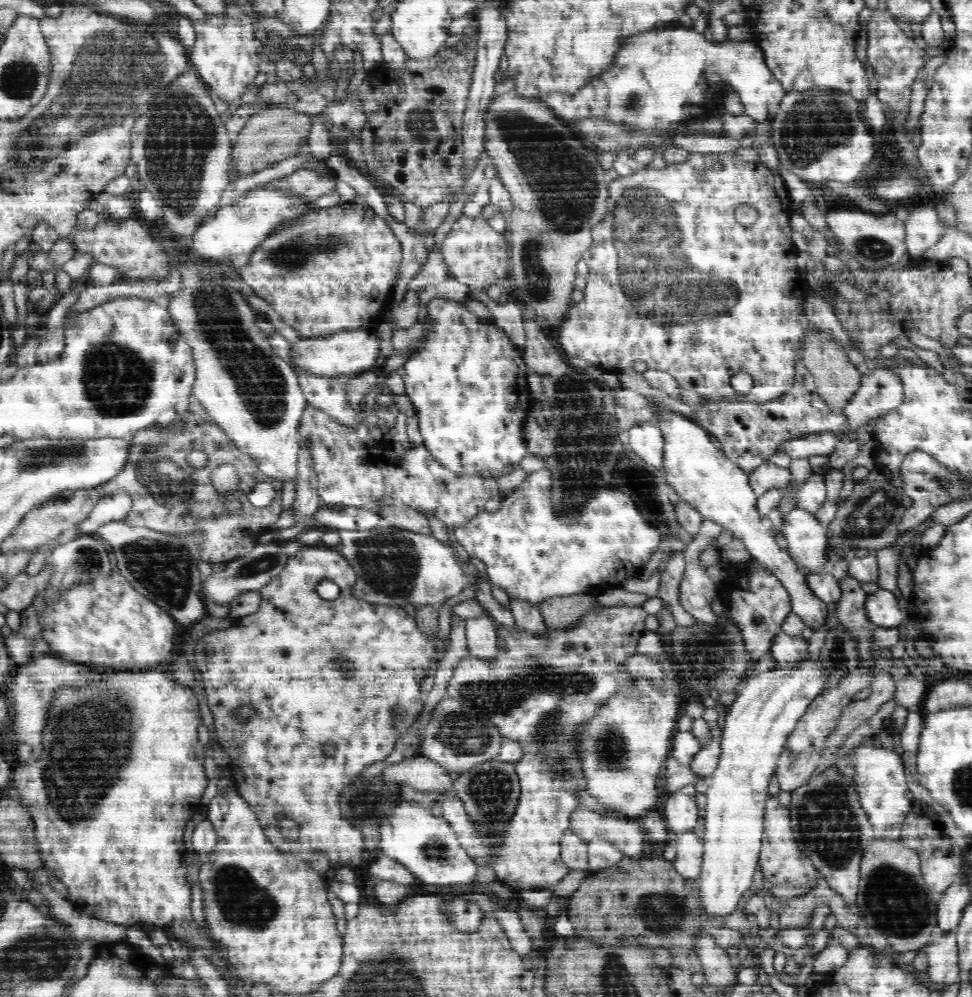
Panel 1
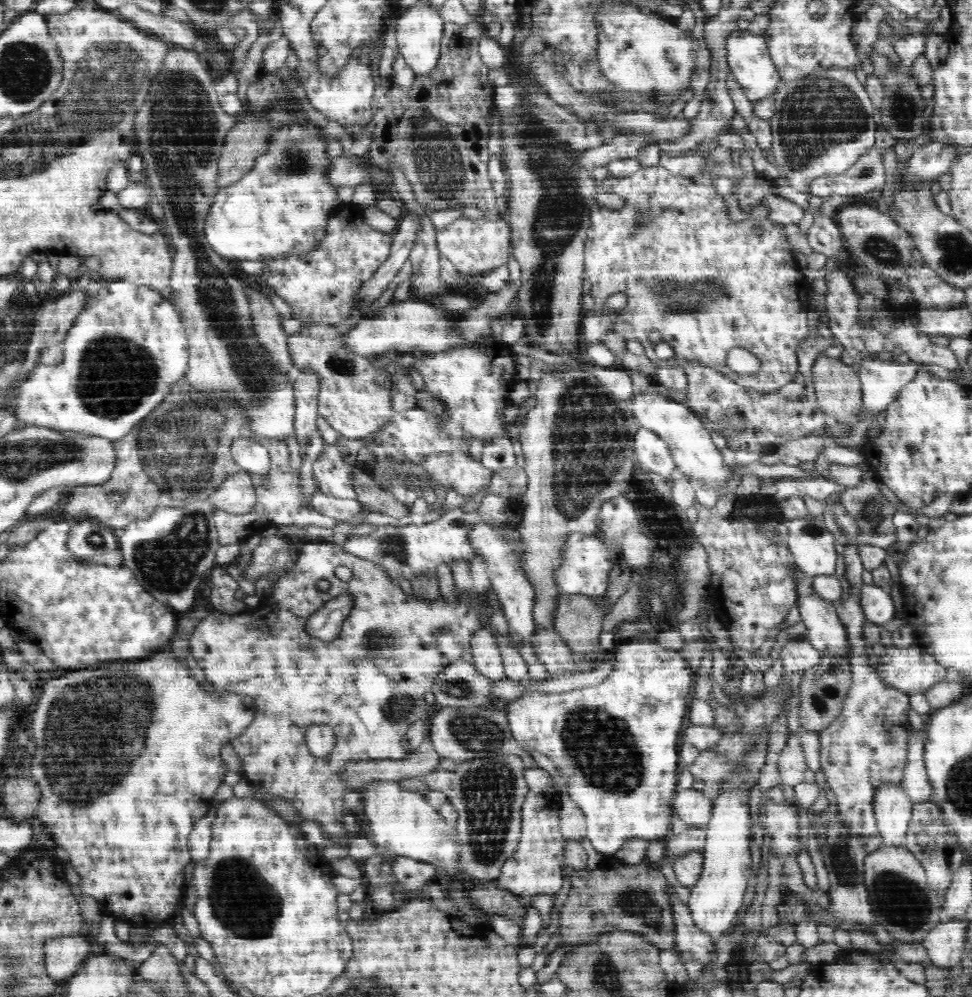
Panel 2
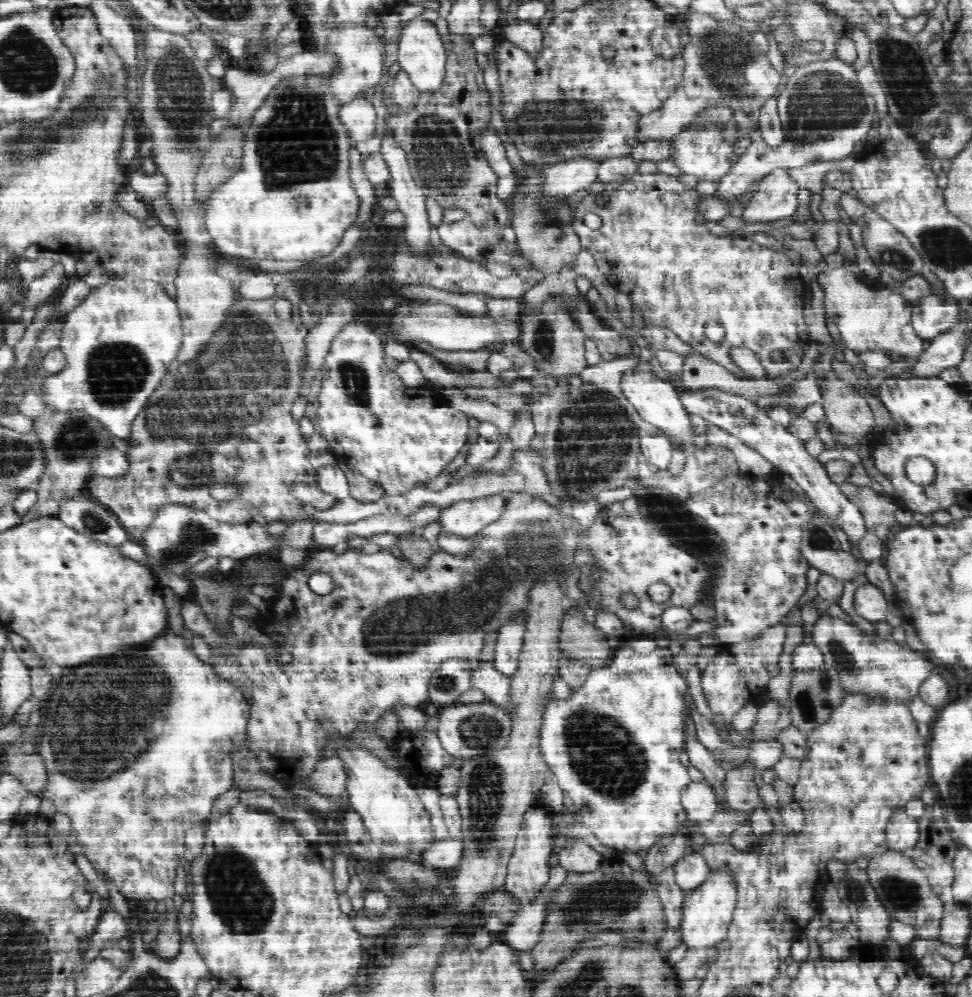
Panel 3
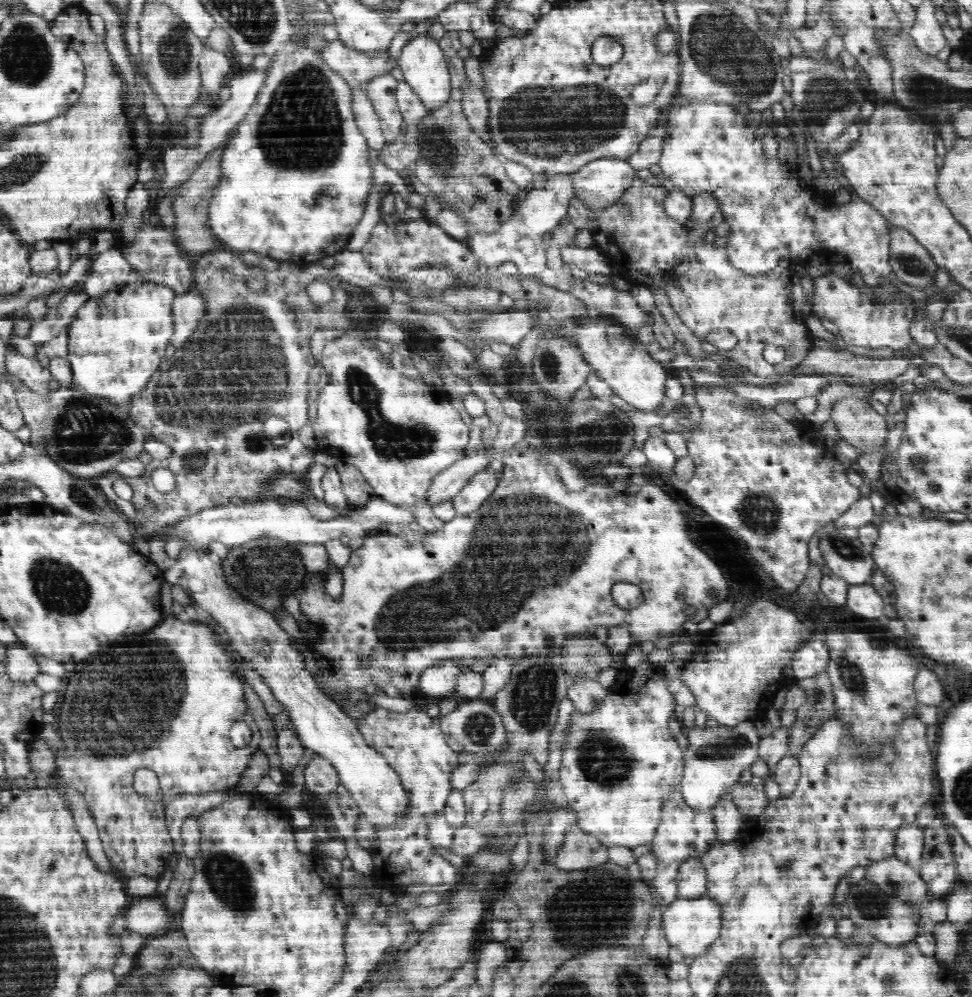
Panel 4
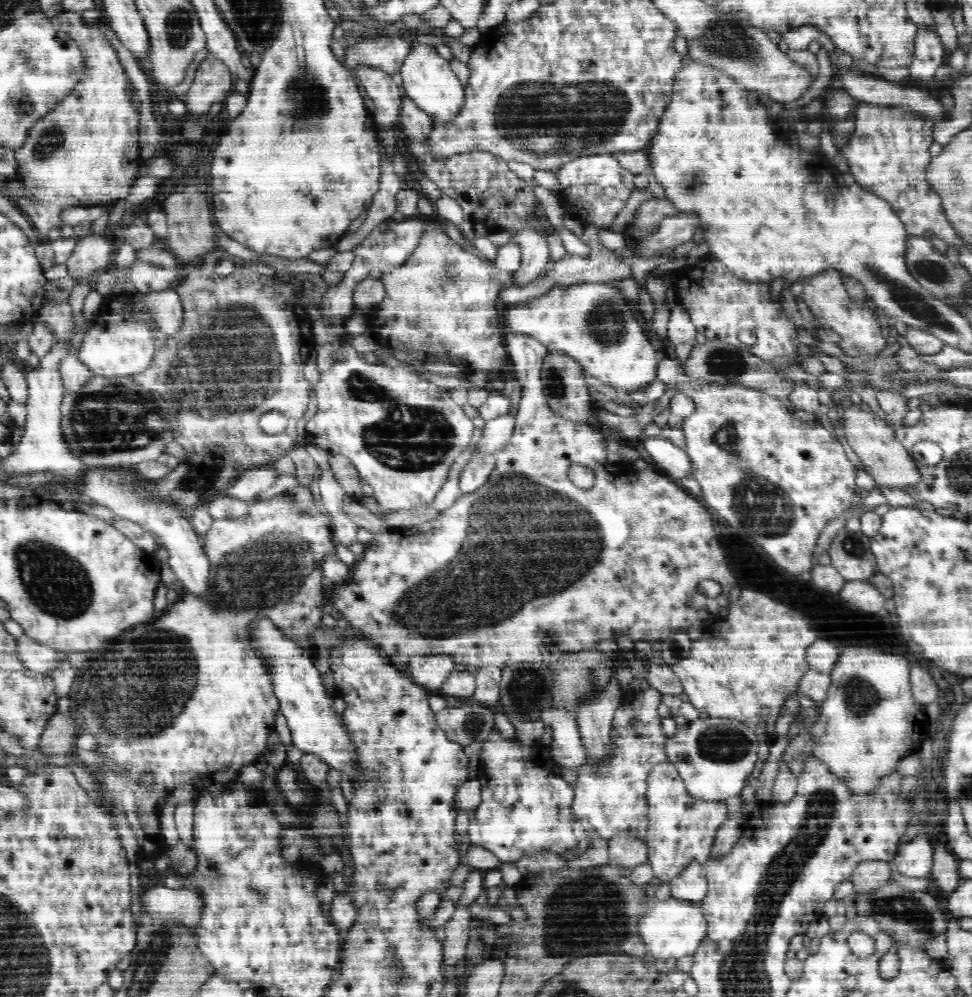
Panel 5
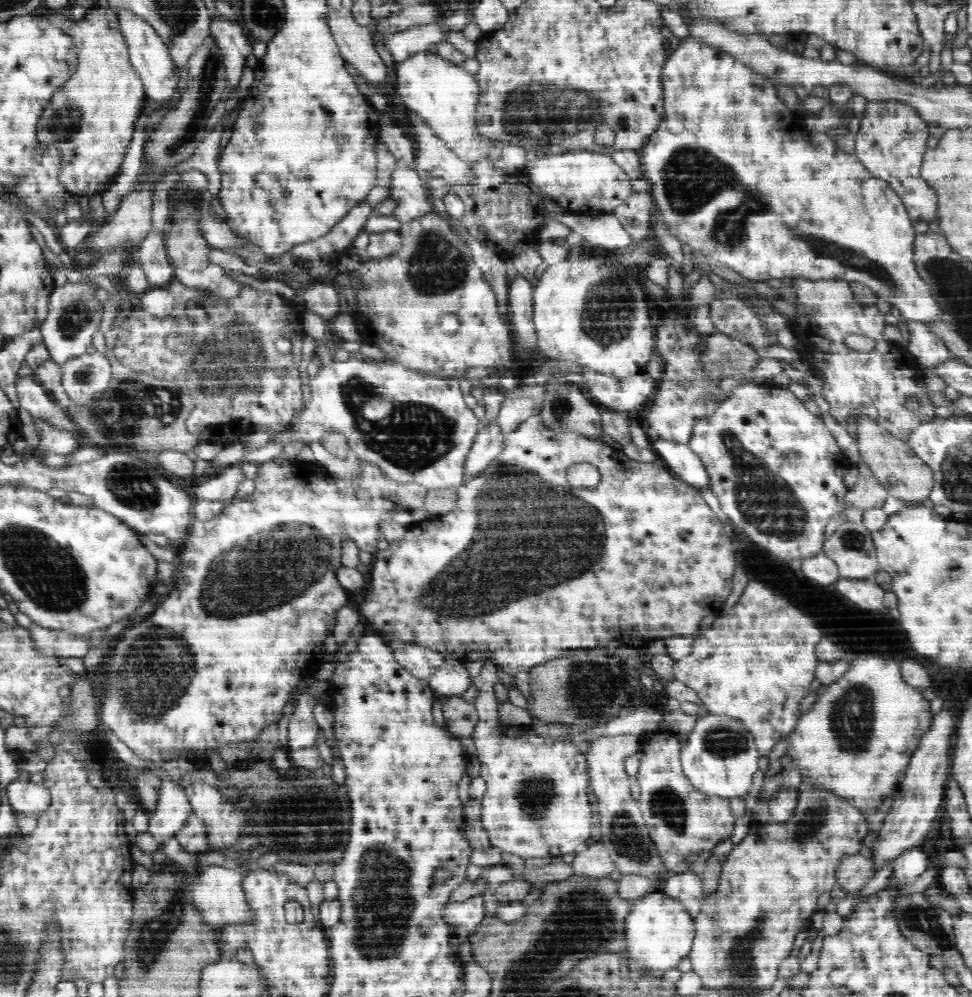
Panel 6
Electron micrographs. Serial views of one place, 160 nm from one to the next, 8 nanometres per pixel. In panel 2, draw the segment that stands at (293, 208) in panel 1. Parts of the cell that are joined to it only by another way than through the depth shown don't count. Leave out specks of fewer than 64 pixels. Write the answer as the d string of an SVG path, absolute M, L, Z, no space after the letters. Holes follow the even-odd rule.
M312 122L307 128L278 126L270 134L266 151L255 159L254 166L243 178L228 188L220 188L204 229L204 238L220 256L232 260L262 260L267 256L310 252L324 238L328 218L334 216L343 203L338 200L338 187L330 183L328 174L332 164L330 158L326 158L326 144L310 129L318 129L318 126Z

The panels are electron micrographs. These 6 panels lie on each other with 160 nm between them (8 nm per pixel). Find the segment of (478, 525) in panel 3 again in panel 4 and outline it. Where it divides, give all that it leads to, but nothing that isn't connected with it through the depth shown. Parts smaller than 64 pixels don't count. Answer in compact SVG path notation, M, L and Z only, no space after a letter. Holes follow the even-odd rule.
M491 465L477 472L454 496L452 500L455 514L472 514L486 502L486 498L490 498L490 494L498 486L498 475L494 467Z

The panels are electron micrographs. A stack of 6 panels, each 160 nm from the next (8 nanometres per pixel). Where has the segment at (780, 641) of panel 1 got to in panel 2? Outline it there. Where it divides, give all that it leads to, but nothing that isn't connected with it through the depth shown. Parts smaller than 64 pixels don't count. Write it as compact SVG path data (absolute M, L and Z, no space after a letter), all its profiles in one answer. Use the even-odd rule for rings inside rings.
M788 638L788 643L780 652L780 664L788 674L806 672L820 663L821 656L822 652L813 647L808 640Z

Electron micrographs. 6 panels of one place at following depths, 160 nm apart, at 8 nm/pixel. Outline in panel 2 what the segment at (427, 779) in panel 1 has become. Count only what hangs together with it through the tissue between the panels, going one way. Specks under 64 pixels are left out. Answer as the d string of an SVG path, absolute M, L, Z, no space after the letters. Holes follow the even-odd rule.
M426 735L415 752L403 759L356 760L348 762L340 772L349 790L362 789L378 780L400 782L402 778L419 778L440 768L440 756L434 750L430 735Z

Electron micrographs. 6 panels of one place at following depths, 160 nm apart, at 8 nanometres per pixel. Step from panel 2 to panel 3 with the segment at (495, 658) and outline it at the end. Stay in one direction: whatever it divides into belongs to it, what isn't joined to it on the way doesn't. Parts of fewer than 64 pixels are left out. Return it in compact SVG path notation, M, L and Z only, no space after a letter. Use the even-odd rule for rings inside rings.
M474 662L470 684L482 690L486 700L510 712L510 677L505 677L495 669L493 662Z

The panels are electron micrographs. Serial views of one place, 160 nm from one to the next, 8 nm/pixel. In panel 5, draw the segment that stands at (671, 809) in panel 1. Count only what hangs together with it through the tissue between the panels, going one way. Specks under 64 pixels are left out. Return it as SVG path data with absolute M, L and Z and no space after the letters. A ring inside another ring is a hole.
M708 717L689 722L687 727L678 728L674 736L666 738L663 743L664 752L676 767L685 782L686 790L692 798L700 798L708 802L725 801L727 798L739 796L752 774L758 760L758 737L750 727L742 721L733 718Z

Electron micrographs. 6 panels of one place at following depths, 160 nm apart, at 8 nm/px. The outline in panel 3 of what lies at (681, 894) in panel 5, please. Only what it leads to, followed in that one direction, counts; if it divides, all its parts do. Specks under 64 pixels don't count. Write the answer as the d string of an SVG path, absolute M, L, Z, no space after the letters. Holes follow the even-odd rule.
M691 852L673 864L676 884L685 892L692 892L709 877L710 865L701 852Z

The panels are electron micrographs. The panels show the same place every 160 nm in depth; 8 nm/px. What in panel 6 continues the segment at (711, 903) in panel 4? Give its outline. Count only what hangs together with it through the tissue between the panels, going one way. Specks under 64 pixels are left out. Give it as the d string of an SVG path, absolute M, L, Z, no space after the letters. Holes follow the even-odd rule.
M654 892L632 902L630 914L626 916L623 938L628 944L628 956L644 966L634 966L632 970L662 972L677 968L685 956L689 956L696 936L695 918L686 912L686 907L666 893Z

